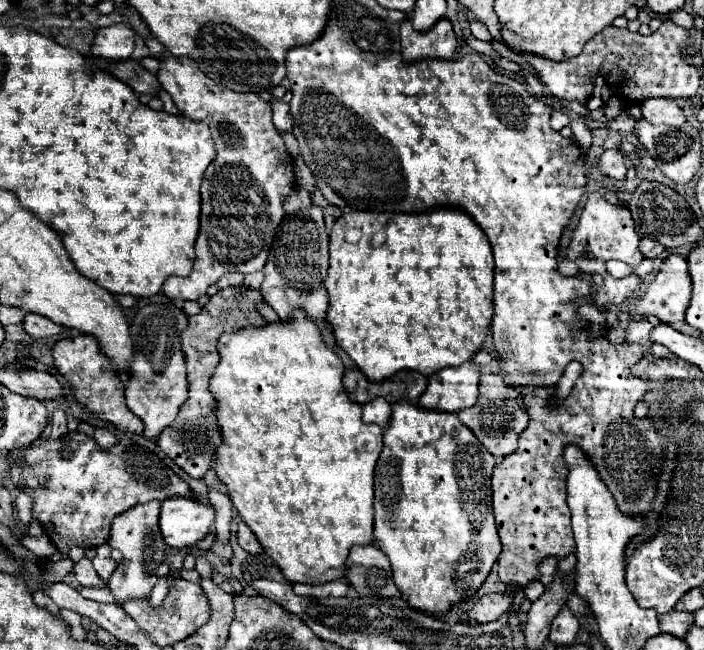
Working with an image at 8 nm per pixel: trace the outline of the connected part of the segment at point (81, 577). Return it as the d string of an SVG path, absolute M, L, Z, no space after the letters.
M87 558L79 560L79 562L75 564L73 572L75 572L77 582L79 582L81 586L95 586L95 588L103 588L103 586L105 586L105 582L97 576L91 560L87 560Z

